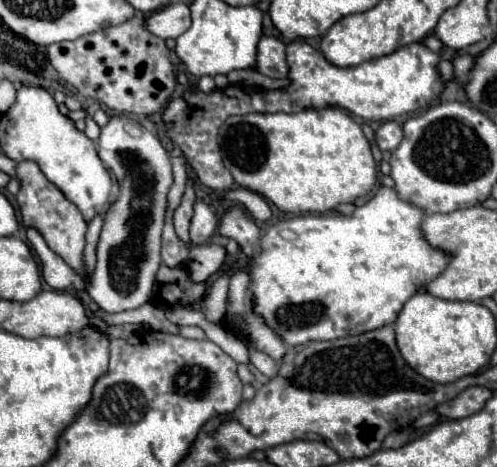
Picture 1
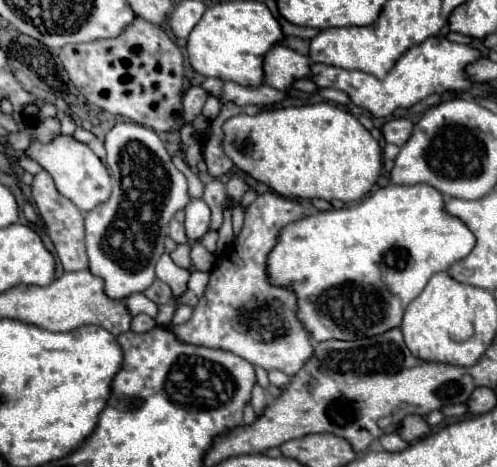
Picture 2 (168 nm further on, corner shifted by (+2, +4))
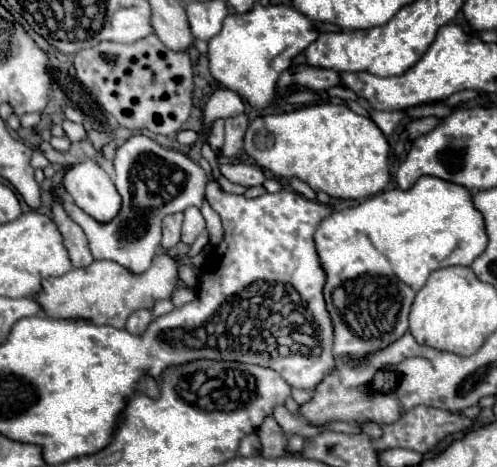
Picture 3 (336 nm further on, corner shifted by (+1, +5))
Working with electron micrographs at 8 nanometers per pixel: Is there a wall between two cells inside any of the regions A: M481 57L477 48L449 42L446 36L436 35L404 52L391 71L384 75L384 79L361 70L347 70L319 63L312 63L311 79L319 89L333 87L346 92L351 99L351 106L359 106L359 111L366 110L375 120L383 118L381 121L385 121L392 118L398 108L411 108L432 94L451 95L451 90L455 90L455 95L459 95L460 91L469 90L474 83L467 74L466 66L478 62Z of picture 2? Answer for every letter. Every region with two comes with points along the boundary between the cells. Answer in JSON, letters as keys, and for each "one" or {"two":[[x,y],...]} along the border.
{"A":"one"}

